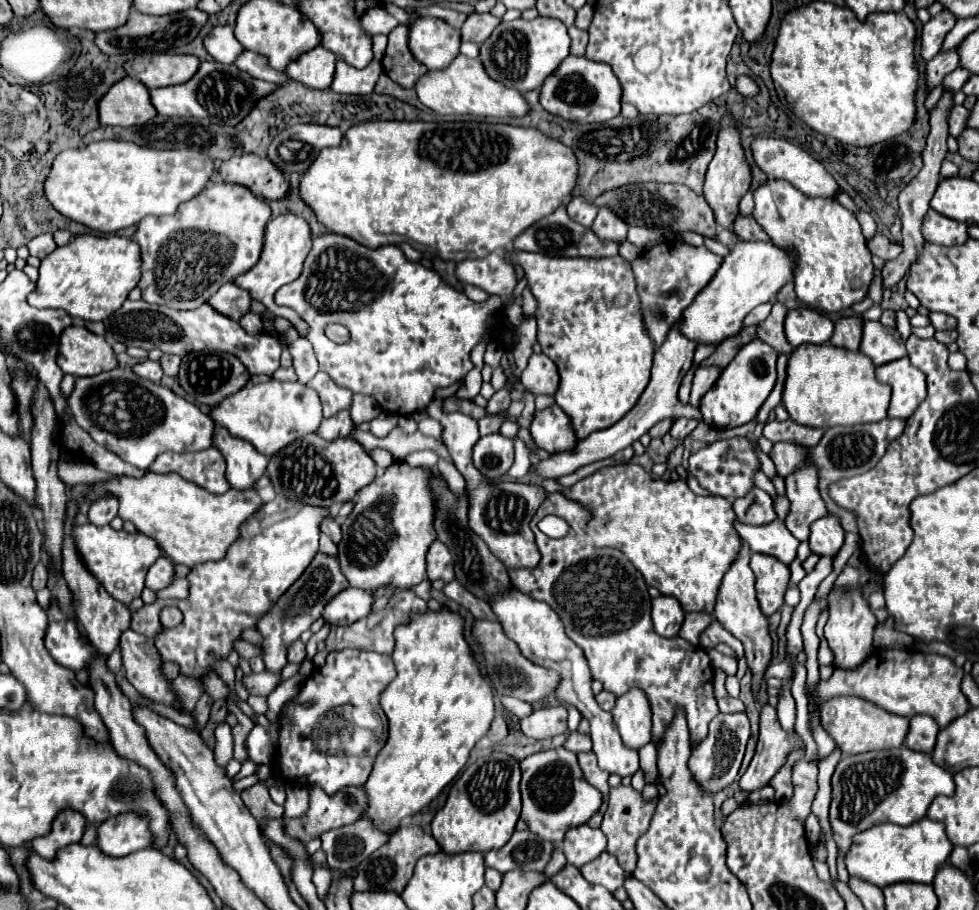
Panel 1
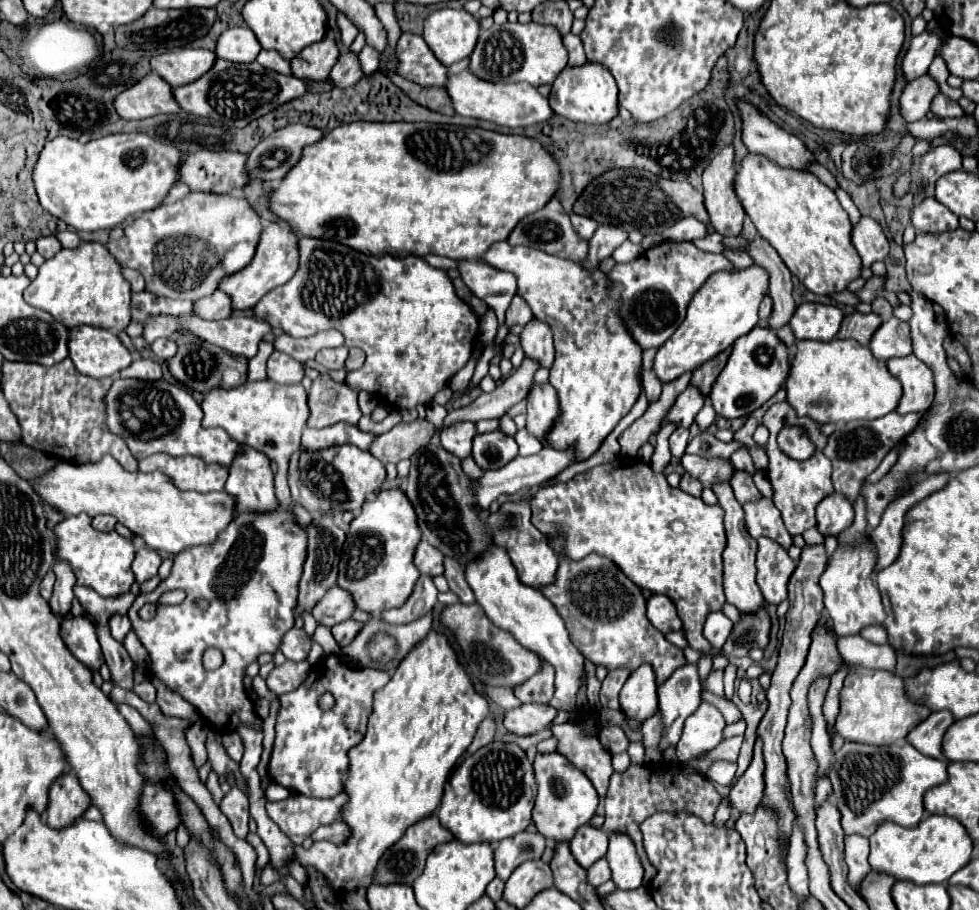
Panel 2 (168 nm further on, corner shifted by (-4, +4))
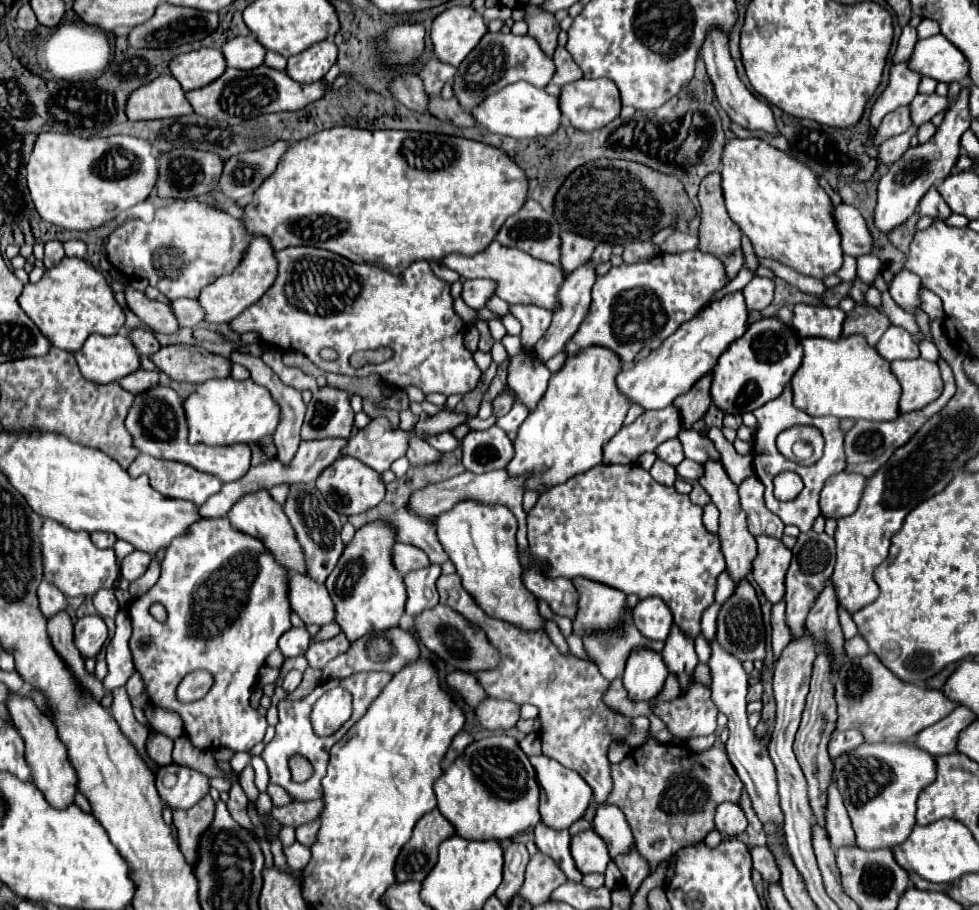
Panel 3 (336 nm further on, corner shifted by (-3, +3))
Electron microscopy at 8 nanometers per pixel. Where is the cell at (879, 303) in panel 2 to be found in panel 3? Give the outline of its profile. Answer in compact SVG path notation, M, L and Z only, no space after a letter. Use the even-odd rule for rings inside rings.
M855 278L853 280L853 286L851 286L851 298L857 302L857 304L865 304L865 300L863 300L863 294L867 292L867 288L869 288L869 284L865 284L865 282L861 282L859 278Z

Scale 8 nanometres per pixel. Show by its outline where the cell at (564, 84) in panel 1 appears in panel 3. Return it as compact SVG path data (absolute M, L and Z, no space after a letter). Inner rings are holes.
M583 78L561 88L559 106L573 128L593 132L619 116L621 98L617 86L611 80Z

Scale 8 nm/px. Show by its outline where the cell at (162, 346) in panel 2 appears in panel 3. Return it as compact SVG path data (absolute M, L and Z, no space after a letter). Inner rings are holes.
M133 328L129 332L129 338L141 356L151 356L153 350L159 350L159 342L149 328Z

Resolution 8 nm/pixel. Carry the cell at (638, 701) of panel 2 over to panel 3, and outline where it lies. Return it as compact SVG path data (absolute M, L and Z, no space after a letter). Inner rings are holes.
M637 648L627 660L623 684L631 700L649 700L651 696L661 692L667 674L669 670L659 652L649 648Z

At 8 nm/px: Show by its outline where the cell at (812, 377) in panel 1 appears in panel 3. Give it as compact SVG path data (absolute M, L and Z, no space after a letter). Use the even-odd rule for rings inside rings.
M853 334L839 340L827 338L803 338L801 346L805 350L803 364L795 372L793 386L793 404L795 408L811 414L811 416L837 416L837 418L853 418L853 420L895 420L899 416L899 396L901 386L893 376L889 362L879 356L879 352L867 344L863 334Z

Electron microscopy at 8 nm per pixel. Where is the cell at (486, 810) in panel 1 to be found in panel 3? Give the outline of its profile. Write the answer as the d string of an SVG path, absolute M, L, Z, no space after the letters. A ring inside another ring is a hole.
M505 734L489 736L483 740L477 740L463 750L463 754L437 778L435 782L435 794L441 814L451 820L457 834L463 838L495 838L495 840L507 840L515 834L529 832L537 826L541 820L539 816L539 782L535 768L531 766L527 754L519 748L517 740Z

